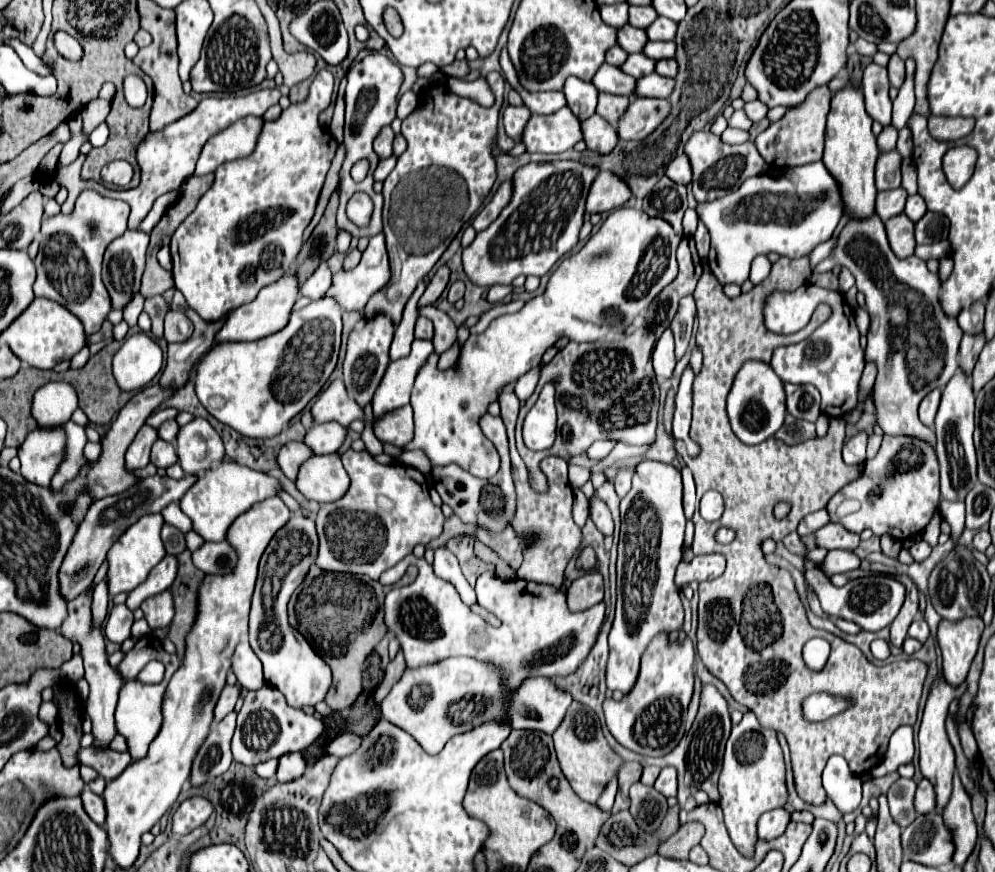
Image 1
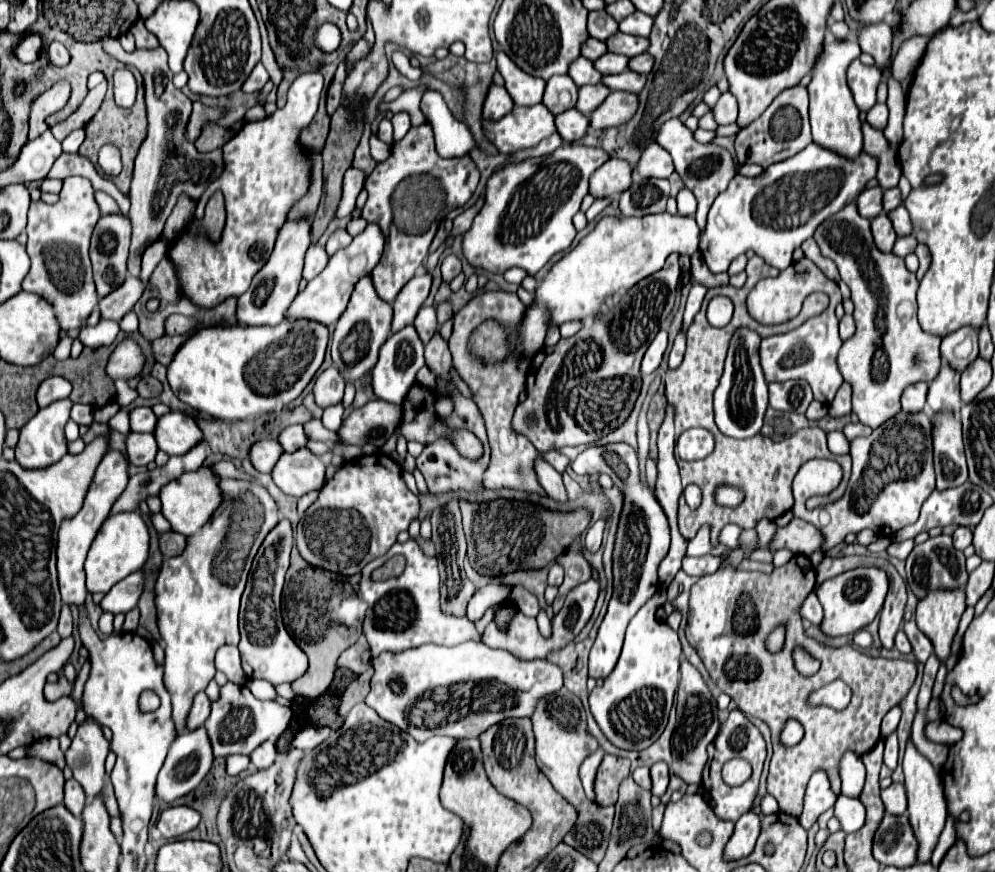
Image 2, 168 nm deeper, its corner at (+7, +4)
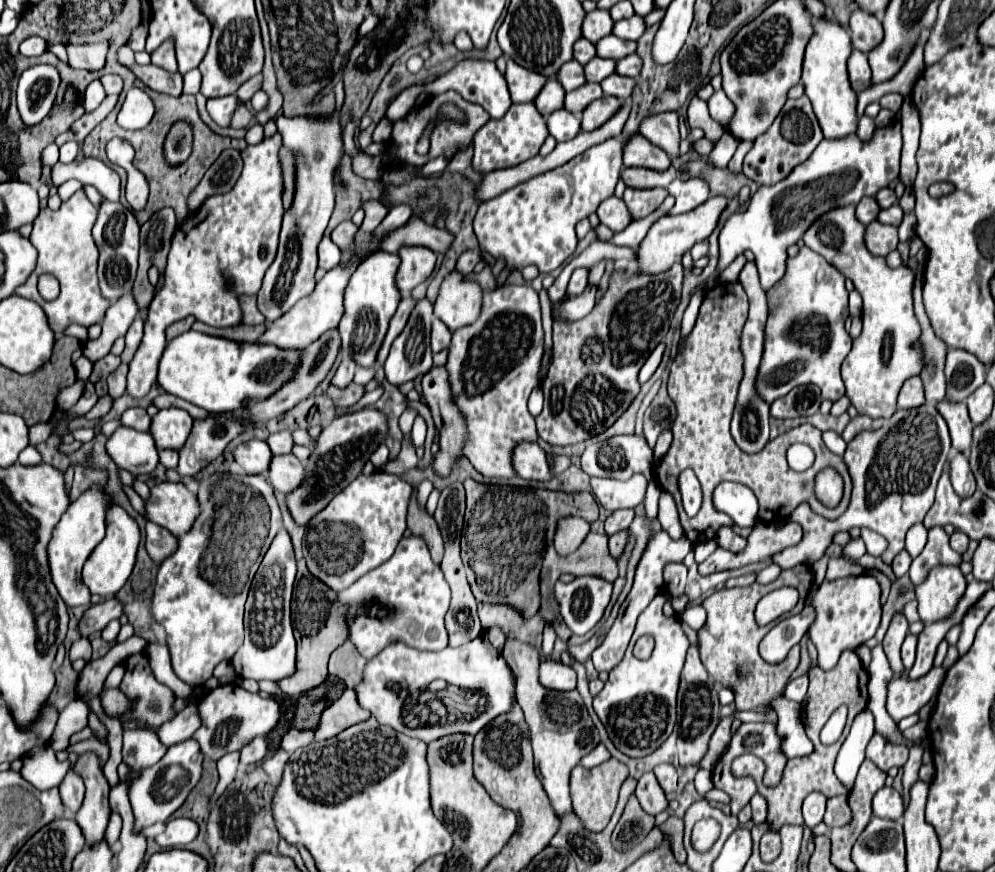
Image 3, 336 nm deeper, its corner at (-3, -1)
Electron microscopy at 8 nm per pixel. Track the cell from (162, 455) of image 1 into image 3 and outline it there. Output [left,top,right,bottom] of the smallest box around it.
[106,426,158,476]

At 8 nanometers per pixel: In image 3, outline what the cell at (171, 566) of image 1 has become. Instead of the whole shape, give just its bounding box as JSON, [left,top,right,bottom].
[78,598,122,638]

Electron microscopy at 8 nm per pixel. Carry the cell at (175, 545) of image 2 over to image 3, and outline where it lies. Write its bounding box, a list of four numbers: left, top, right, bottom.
[144,522,178,562]

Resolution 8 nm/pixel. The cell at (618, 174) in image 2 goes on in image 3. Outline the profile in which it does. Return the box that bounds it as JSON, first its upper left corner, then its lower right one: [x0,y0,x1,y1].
[622,166,678,188]

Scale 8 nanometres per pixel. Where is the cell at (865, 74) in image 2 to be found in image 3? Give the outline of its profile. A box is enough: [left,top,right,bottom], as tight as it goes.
[848,50,870,92]

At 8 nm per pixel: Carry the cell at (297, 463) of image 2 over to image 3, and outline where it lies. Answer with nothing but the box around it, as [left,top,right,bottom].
[268,454,304,492]

